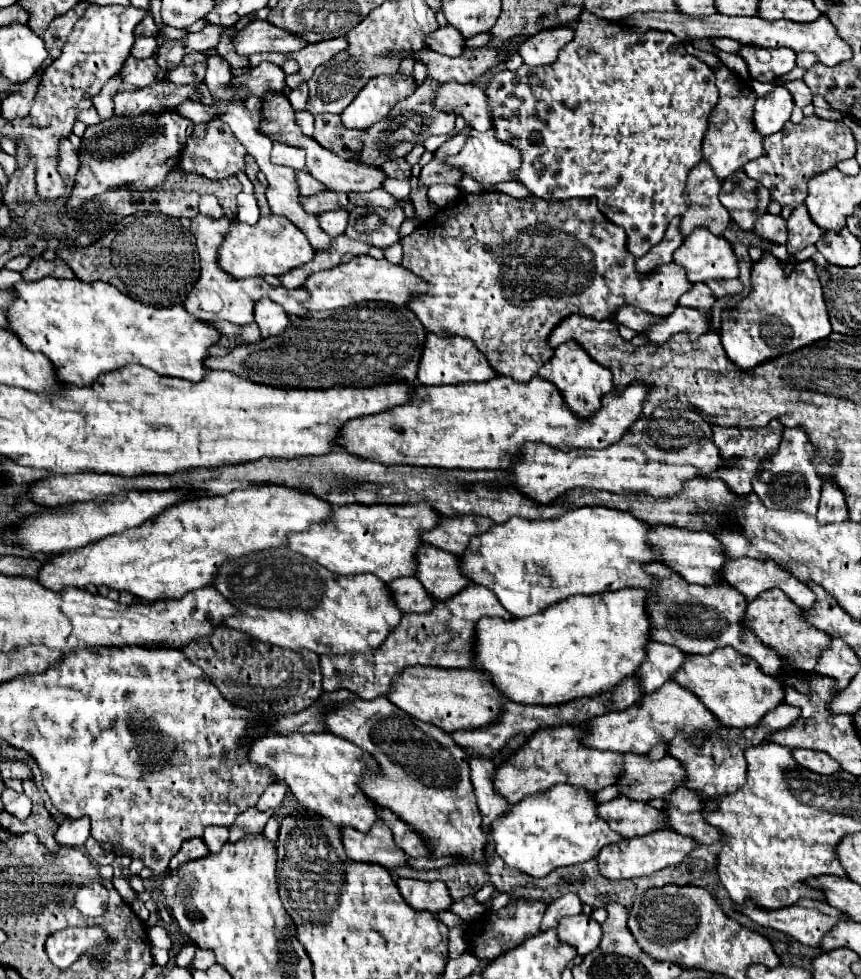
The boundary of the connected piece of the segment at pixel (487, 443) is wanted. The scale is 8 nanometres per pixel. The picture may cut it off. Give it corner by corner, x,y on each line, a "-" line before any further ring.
496,376
488,382
418,386
408,404
348,420
336,444
352,456
388,466
410,464
444,470
498,470
512,466
524,442
542,442
552,448
606,448
614,444
624,436
628,426
640,418
642,402
648,392
648,386
634,382
624,394
608,394
594,416
578,420
568,412
558,388
540,376
534,376
528,384

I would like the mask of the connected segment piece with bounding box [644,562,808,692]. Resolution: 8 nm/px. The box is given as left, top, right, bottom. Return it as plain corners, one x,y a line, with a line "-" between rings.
660,562
644,564
644,572
648,572
650,576
656,576
656,580
660,580
660,584
656,584
656,588
646,590
648,592
646,612
648,612
648,618
652,620
652,640
654,642
672,644
686,654
710,654
716,648
732,646
740,654
752,656
764,674
774,676
778,680
786,680
788,684
794,684
800,692
808,692
806,682
798,680
796,676
788,676
780,670
782,658
774,650
760,644
760,640
756,640
756,636
752,632
748,632
740,626
744,620
746,604
748,604
740,592
736,592
734,588
728,588
728,586
716,588
716,586
688,584
684,578
676,576
670,568
666,568

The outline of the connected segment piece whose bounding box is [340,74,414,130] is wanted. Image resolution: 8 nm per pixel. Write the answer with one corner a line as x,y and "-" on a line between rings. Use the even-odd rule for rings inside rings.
392,74
392,76
376,76
368,80
368,84
358,92
352,104
340,114
344,128
364,130
378,120
382,120
388,110
408,98
414,92
414,80

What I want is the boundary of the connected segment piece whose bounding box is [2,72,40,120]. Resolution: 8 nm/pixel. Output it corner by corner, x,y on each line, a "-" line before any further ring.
36,72
36,76
32,76
26,82
22,82
20,90
10,94
2,102
2,116
6,120
14,120
14,118
26,116
30,112
32,102
34,102
34,94
36,94
36,88
38,88
38,80
40,80
40,72

